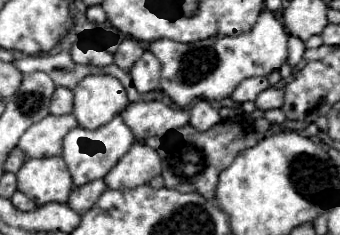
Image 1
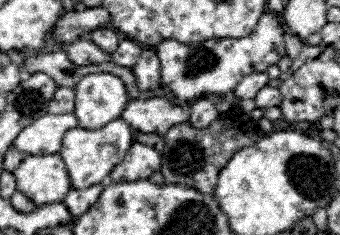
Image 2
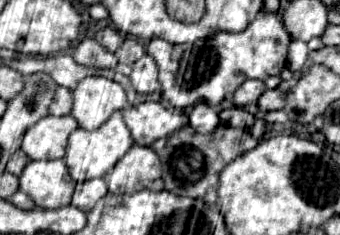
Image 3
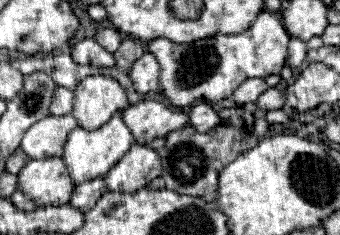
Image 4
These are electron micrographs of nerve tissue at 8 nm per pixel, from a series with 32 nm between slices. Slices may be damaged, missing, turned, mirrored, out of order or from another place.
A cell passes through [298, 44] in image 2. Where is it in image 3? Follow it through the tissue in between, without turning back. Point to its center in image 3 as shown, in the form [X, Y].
[298, 53]

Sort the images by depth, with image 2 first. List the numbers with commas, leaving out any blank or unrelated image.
2, 1, 4, 3

